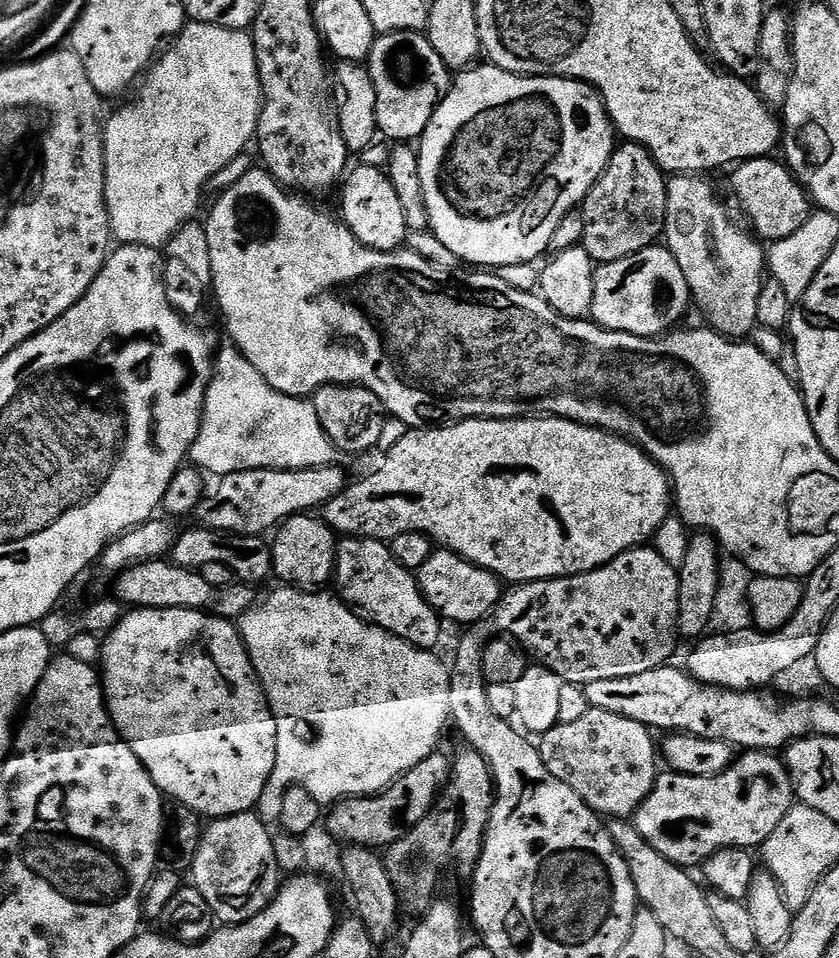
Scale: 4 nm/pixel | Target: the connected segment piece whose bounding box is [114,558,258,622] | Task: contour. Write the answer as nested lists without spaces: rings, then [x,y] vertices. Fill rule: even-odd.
[[[171,559],[142,560],[124,569],[115,577],[115,599],[132,608],[181,608],[182,610],[198,610],[222,617],[224,620],[239,621],[246,610],[252,608],[258,599],[257,589],[251,584],[233,582],[225,588],[210,586],[206,578],[202,578],[199,570],[183,568],[173,564]]]

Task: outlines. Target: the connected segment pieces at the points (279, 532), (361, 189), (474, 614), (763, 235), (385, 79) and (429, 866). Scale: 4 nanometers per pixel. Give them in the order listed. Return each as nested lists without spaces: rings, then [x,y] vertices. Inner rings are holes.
[[[312,514],[292,516],[275,529],[271,537],[272,570],[275,579],[301,590],[320,590],[333,579],[336,570],[337,533],[323,519]]]
[[[367,166],[354,168],[342,180],[342,188],[344,184],[344,197],[340,200],[340,208],[344,211],[342,223],[354,234],[354,238],[358,238],[358,242],[362,242],[367,248],[379,252],[397,251],[409,234],[406,214],[402,214],[402,202],[398,202],[398,190],[394,190],[387,171]]]
[[[433,550],[430,558],[426,558],[426,562],[418,569],[418,583],[420,593],[440,617],[463,626],[475,626],[481,620],[489,619],[502,595],[499,576],[447,550]]]
[[[759,156],[735,165],[731,172],[732,192],[745,218],[752,223],[751,231],[761,241],[775,242],[790,238],[790,234],[794,234],[794,230],[798,230],[798,226],[802,226],[813,211],[814,205],[804,187],[797,182],[787,164],[779,159]]]
[[[386,32],[377,35],[366,61],[376,99],[376,127],[392,142],[416,142],[450,84],[450,69],[438,58],[424,32]]]
[[[464,750],[460,757],[452,760],[452,775],[440,789],[440,795],[426,818],[422,818],[418,826],[410,829],[401,840],[394,842],[383,853],[384,865],[405,909],[417,908],[417,913],[423,914],[437,895],[440,872],[447,868],[457,868],[465,874],[475,869],[480,861],[493,799],[491,768],[475,750]]]

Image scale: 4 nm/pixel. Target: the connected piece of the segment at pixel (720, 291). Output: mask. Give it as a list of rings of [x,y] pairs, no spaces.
[[[676,174],[668,180],[662,240],[674,258],[678,258],[678,266],[682,266],[682,274],[686,274],[695,307],[697,304],[701,314],[708,319],[705,320],[707,327],[729,338],[748,338],[757,327],[758,294],[766,279],[766,252],[751,231],[743,232],[738,225],[732,224],[715,186],[708,180],[711,179],[700,174]]]

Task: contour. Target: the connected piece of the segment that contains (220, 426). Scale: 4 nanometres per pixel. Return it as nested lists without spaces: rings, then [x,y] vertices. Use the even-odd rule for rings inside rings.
[[[221,347],[214,356],[212,381],[208,384],[204,399],[200,433],[190,453],[191,463],[205,473],[213,472],[216,478],[255,468],[317,468],[337,463],[338,450],[322,428],[311,399],[287,396],[274,390],[274,386],[270,386],[270,382],[266,382],[266,378],[262,378],[254,366],[250,366],[239,348],[227,347]]]

